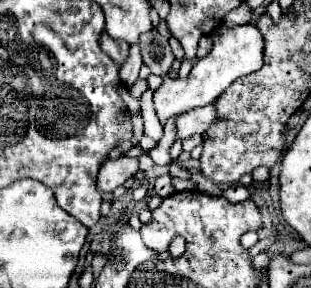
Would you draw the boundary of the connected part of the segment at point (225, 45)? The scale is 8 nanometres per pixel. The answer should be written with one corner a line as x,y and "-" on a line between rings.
245,23
245,25
237,25
233,29
221,25
219,29
213,31
211,37
213,37
211,53
193,65
191,75
187,79
177,79
177,81
165,79
163,85
155,91
153,103
155,103
155,111
159,115
159,121
163,125
167,123
169,117
175,117
189,109
213,103
235,79
255,73
263,67
263,37
261,37
261,31
257,29
257,25

